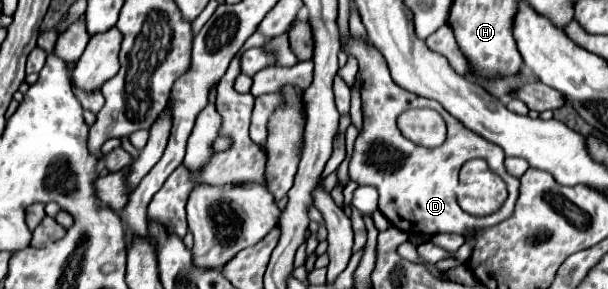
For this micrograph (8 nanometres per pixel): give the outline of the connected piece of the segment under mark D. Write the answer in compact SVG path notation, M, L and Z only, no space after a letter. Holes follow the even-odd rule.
M339 34L339 44L341 44L341 52L357 58L359 76L361 76L363 128L353 144L353 154L349 160L349 176L359 186L375 186L379 190L379 210L383 212L383 216L399 230L405 230L411 234L431 234L431 236L441 234L441 232L465 234L477 228L495 226L503 222L505 218L509 218L513 214L515 200L519 194L519 178L513 178L511 174L505 172L503 150L499 150L499 146L487 142L485 138L479 138L479 134L467 130L461 122L455 122L455 118L451 118L451 114L447 114L447 110L443 110L439 102L429 100L429 98L419 98L417 94L403 90L399 84L395 84L389 74L389 66L383 54L369 40L355 38L351 34L347 36ZM409 108L433 108L443 116L443 120L447 122L447 140L443 146L423 148L403 138L403 134L397 128L397 118L401 112ZM471 158L487 160L487 164L495 168L493 172L499 174L509 188L509 196L505 204L495 214L489 214L483 218L475 218L463 212L461 206L457 204L455 186L457 186L459 168L463 166L463 162Z

